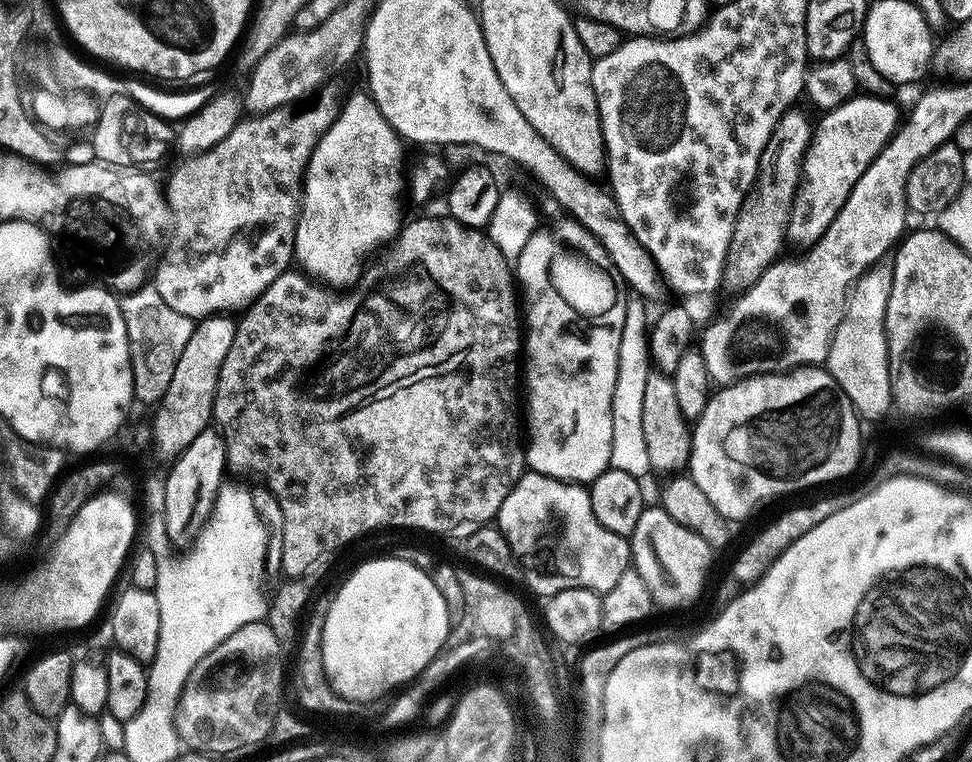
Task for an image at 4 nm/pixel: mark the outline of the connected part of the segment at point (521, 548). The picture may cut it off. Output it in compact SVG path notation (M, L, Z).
M531 470L525 471L510 494L506 494L506 502L502 502L498 527L510 542L512 552L526 576L528 572L529 586L540 598L553 596L564 588L589 588L597 594L608 593L630 568L631 543L625 537L614 534L614 530L606 530L606 526L594 518L590 494L583 484L550 478Z

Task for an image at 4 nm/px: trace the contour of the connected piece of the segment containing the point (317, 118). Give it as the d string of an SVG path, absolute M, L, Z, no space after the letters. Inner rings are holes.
M339 99L337 101L320 100L313 108L300 109L300 106L283 106L271 108L269 112L249 115L247 118L241 119L240 123L234 126L234 130L230 130L230 134L226 134L226 138L222 138L213 148L189 155L173 170L168 184L166 180L170 235L154 264L154 287L158 290L158 294L162 294L162 302L166 302L166 306L170 306L170 310L178 310L178 314L189 316L193 322L199 322L205 316L232 314L235 313L235 308L243 310L253 304L283 272L289 271L296 251L296 218L300 210L304 174L308 171L308 163L318 142L324 137L326 130L330 130L341 107Z

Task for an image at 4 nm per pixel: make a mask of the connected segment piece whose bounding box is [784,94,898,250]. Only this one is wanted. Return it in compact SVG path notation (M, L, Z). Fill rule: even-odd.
M857 94L842 106L827 109L821 115L824 117L818 122L815 121L812 140L804 152L804 160L800 166L800 178L796 183L792 205L788 210L788 221L784 223L784 238L789 245L792 243L796 248L807 250L820 241L822 234L826 234L830 222L834 222L834 218L842 210L846 198L850 198L858 178L866 174L866 170L872 165L876 155L884 149L885 144L897 129L896 108L891 104L892 102L888 98Z

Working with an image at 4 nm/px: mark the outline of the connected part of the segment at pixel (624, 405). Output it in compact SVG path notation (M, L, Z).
M629 303L626 322L622 330L622 342L618 350L618 378L614 382L612 399L612 462L611 467L626 470L637 478L653 471L650 454L646 451L646 437L642 434L642 398L646 398L646 378L650 373L648 359L648 334L650 316L644 313L645 305Z

